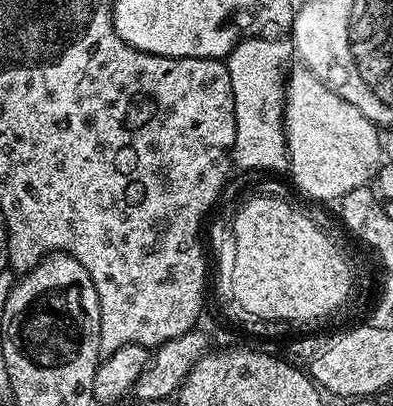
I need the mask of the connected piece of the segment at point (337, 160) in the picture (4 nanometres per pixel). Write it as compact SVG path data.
M305 78L306 80L289 81L288 91L284 96L284 111L282 113L282 127L284 129L284 139L286 142L286 158L288 161L288 173L294 179L294 184L306 196L311 196L314 200L331 200L337 202L342 199L344 194L348 194L357 188L367 187L371 183L372 173L375 171L376 163L374 164L374 148L376 152L376 140L372 136L372 125L369 120L365 120L355 108L350 104L345 104L337 96L331 95L329 91L323 88L320 84L316 83L313 79Z

